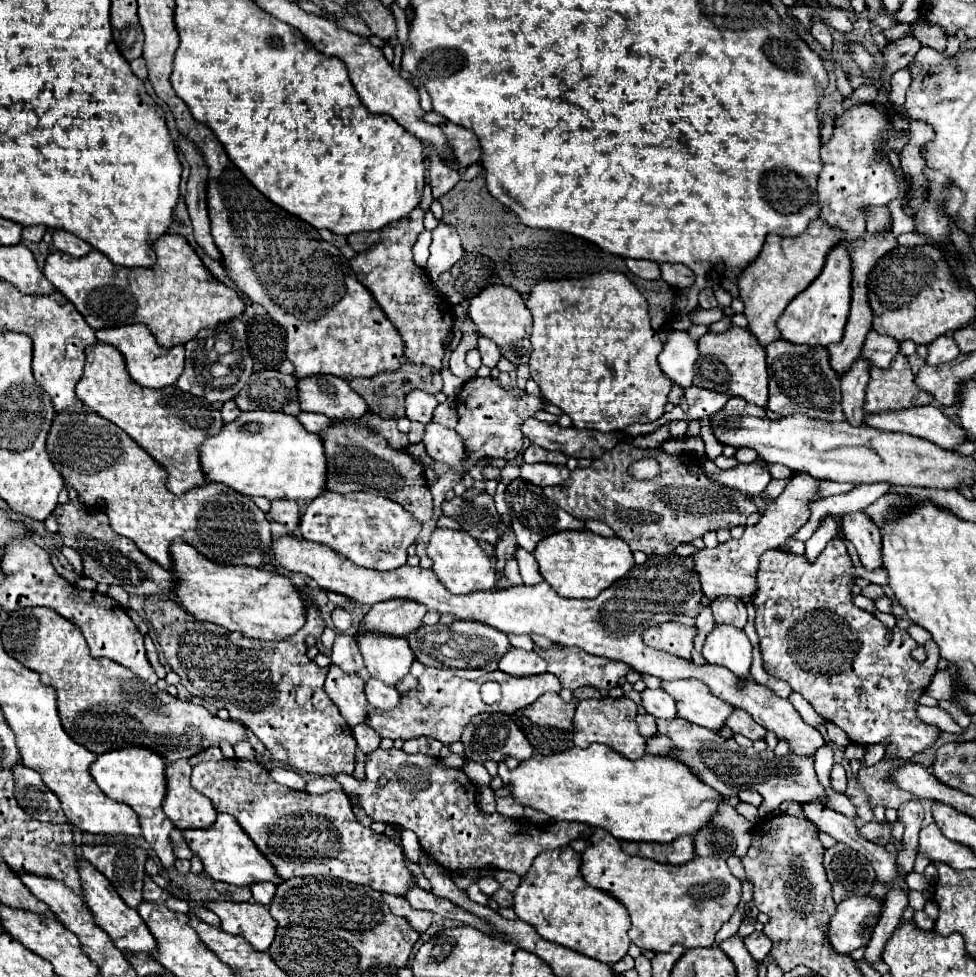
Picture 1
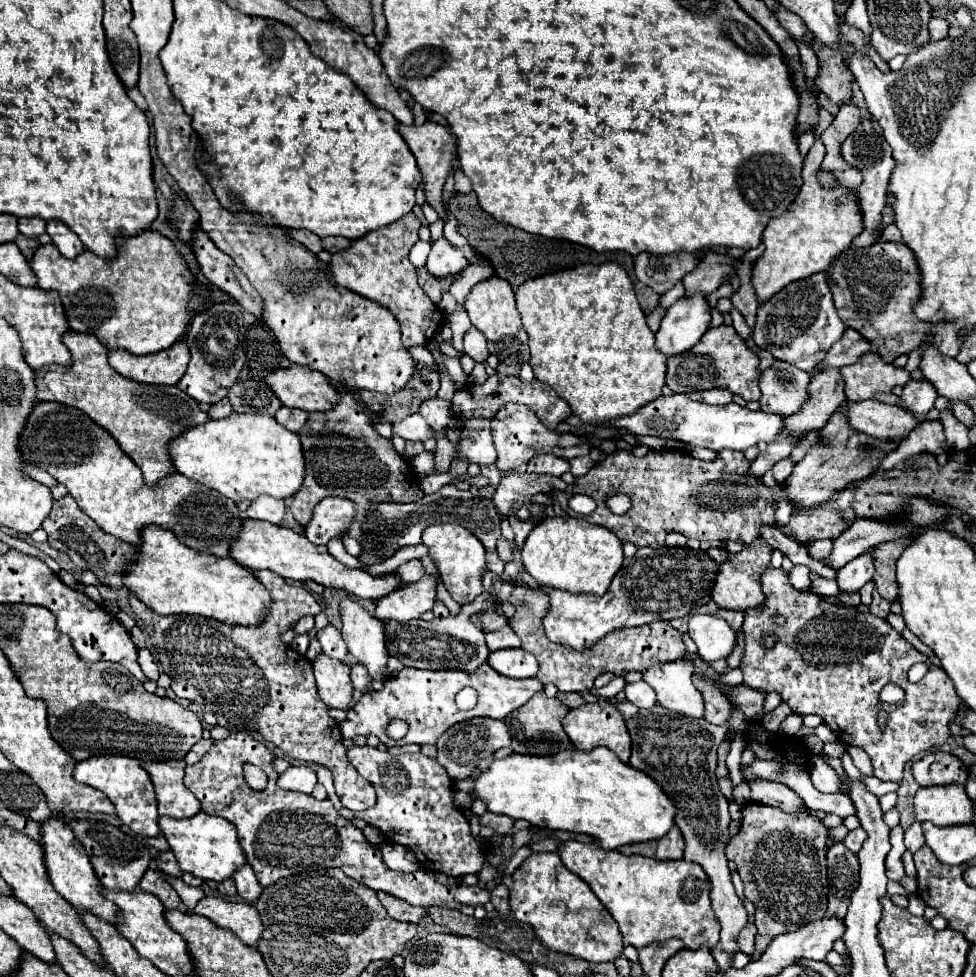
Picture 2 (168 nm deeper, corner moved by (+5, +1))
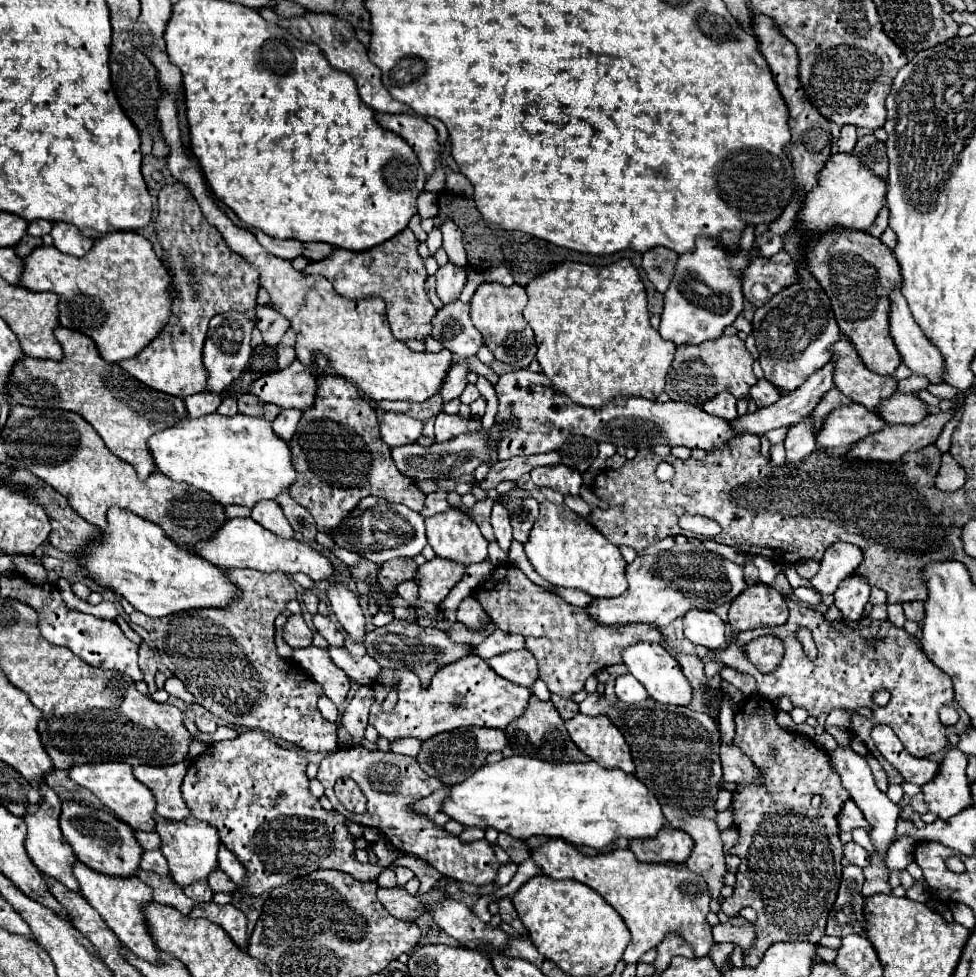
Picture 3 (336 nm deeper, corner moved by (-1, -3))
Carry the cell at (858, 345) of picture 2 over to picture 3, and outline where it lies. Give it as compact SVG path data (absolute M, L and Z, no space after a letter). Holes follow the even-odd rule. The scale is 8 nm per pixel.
M829 361L827 365L823 365L817 373L809 375L805 385L797 387L793 393L789 395L783 395L775 405L769 405L769 407L763 407L763 409L757 409L755 413L747 413L743 417L737 417L733 421L733 427L737 433L755 433L755 435L763 435L775 427L789 427L789 425L795 425L797 421L801 421L801 417L807 417L815 407L817 403L821 401L821 397L833 389L833 361Z

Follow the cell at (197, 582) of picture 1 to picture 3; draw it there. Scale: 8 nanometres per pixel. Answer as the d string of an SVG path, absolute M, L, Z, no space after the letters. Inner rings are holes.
M111 507L107 517L109 523L101 531L101 541L89 545L81 565L99 585L123 595L137 611L165 617L191 609L225 609L235 601L237 587L225 571L169 541L161 527L119 507Z

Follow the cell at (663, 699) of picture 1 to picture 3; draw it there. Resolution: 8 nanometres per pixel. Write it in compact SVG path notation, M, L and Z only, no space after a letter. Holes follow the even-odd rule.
M633 675L617 677L615 693L617 693L617 697L619 697L623 703L627 703L627 705L637 705L637 703L649 699L649 695L645 693L645 687L643 687Z

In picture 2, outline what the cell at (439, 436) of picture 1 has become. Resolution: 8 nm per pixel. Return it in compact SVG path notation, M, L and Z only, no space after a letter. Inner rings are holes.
M411 415L405 417L403 421L393 423L393 433L403 437L403 439L411 439L411 441L425 441L431 435L431 427L427 425L427 421L421 415Z

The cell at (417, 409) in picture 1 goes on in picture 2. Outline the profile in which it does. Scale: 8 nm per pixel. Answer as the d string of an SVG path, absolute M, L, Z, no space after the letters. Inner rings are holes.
M435 397L427 403L423 403L423 409L419 409L419 415L425 417L429 427L439 433L439 431L447 429L449 421L453 419L453 409L451 409L449 401L443 401L443 399Z

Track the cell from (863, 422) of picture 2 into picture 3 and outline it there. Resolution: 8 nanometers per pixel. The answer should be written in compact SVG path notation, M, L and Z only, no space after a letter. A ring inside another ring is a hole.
M851 403L829 413L815 439L821 447L847 447L871 433L881 431L883 427L885 421L881 421L875 411Z

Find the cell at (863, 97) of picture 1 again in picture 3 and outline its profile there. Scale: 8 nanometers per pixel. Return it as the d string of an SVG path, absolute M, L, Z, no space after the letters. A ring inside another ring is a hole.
M855 125L851 127L841 127L841 135L839 135L839 141L837 141L837 147L839 147L839 151L853 151L853 147L855 147L855 141L857 141L857 133L855 133Z

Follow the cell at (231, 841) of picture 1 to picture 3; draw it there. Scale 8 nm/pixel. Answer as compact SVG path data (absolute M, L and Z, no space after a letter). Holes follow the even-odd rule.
M157 817L157 833L161 835L161 851L165 855L165 859L169 861L169 869L171 869L171 879L175 883L179 883L181 887L187 887L195 881L207 879L209 873L213 873L213 869L217 869L217 853L221 847L221 839L219 833L213 829L213 825L209 827L209 823L199 821L195 817L189 817L185 821L167 821L163 817Z

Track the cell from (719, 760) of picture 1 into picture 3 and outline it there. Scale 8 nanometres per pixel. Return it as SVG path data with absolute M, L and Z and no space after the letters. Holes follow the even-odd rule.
M851 799L845 801L845 805L841 807L841 813L837 815L837 821L841 825L841 831L853 831L855 827L869 827L865 817L861 817L861 809L857 809L857 805L853 805Z

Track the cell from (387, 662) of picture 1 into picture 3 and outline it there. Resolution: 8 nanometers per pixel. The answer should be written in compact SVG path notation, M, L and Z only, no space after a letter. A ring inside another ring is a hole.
M331 585L329 591L329 603L331 609L337 617L337 621L343 625L343 629L347 631L347 635L353 641L363 641L365 637L365 615L361 611L361 605L357 601L357 597L343 585Z

